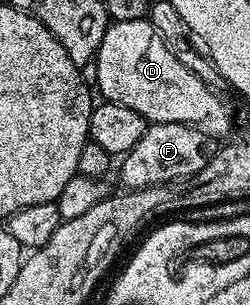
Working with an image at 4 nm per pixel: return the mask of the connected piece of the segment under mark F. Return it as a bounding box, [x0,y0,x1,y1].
[118,124,214,190]

